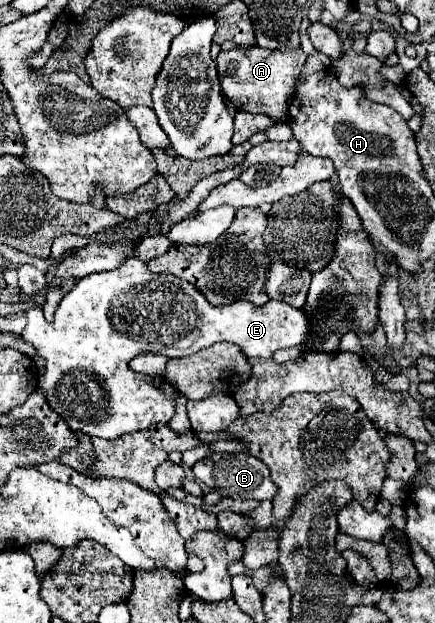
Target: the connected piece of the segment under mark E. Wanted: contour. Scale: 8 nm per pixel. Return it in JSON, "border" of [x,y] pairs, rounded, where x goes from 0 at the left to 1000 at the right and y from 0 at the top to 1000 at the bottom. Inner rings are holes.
{"border":[[[290,413],[262,435],[184,448],[175,461],[138,483],[120,518],[103,515],[92,493],[64,493],[60,509],[64,522],[51,531],[51,541],[83,557],[92,573],[106,576],[101,602],[92,608],[92,624],[106,631],[106,647],[166,692],[234,705],[267,705],[285,695],[340,689],[354,679],[386,679],[405,663],[400,644],[411,631],[379,607],[352,607],[313,599],[299,589],[271,589],[294,586],[294,579],[313,570],[372,567],[382,573],[428,573],[501,547],[524,547],[552,554],[575,576],[616,576],[639,560],[708,547],[722,531],[713,506],[699,496],[676,496],[648,483],[616,483],[602,493],[570,483],[538,483],[515,493],[492,493],[441,454],[400,441],[359,441],[317,413]]]}

